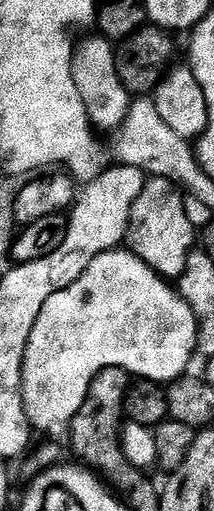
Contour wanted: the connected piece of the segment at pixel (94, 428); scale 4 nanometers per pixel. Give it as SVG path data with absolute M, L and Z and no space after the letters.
M103 368L89 382L77 414L73 414L71 423L65 433L71 439L71 448L80 456L86 467L94 470L104 481L116 480L120 485L140 478L140 469L134 468L125 458L123 446L119 442L119 429L123 416L123 399L127 393L129 374L123 368Z

